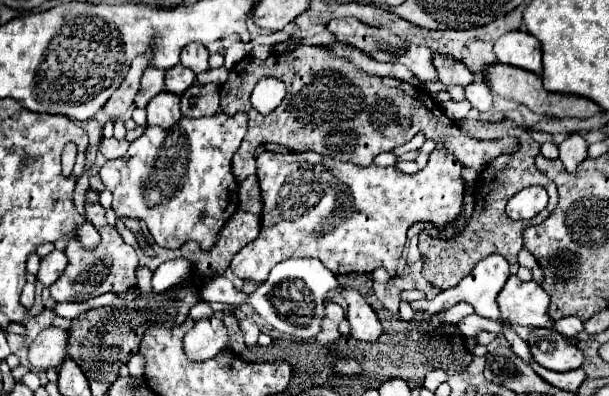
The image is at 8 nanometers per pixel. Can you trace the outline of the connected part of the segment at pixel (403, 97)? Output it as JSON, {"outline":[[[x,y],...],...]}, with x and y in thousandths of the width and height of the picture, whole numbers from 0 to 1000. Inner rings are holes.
{"outline":[[[496,116],[479,131],[447,131],[437,152],[401,146],[374,187],[374,202],[361,217],[361,273],[371,288],[404,283],[407,333],[397,369],[384,389],[381,429],[391,455],[420,439],[419,384],[427,364],[450,359],[486,384],[522,384],[585,419],[611,414],[611,399],[624,384],[637,384],[650,369],[673,359],[686,333],[696,333],[703,354],[729,364],[732,384],[755,404],[765,424],[785,439],[828,384],[847,374],[847,348],[831,354],[782,354],[765,343],[752,313],[745,313],[713,253],[683,217],[647,197],[621,197],[588,177],[575,152],[552,141],[532,116]],[[427,197],[456,197],[470,212],[470,242],[450,283],[430,293],[411,268],[411,232]],[[654,303],[673,303],[673,323],[660,323]]]}

